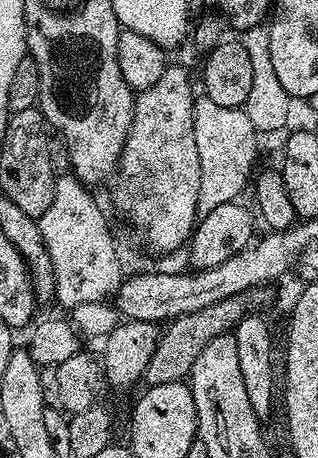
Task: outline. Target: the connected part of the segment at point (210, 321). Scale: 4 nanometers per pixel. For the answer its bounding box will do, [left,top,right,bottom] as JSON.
[143,285,273,387]

